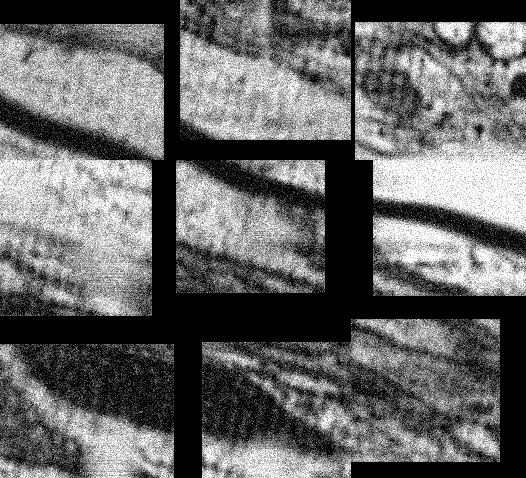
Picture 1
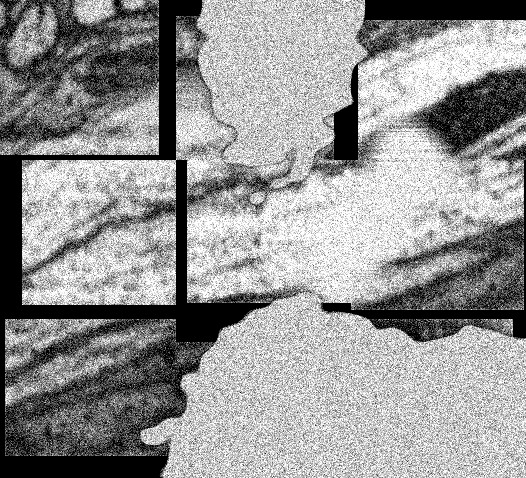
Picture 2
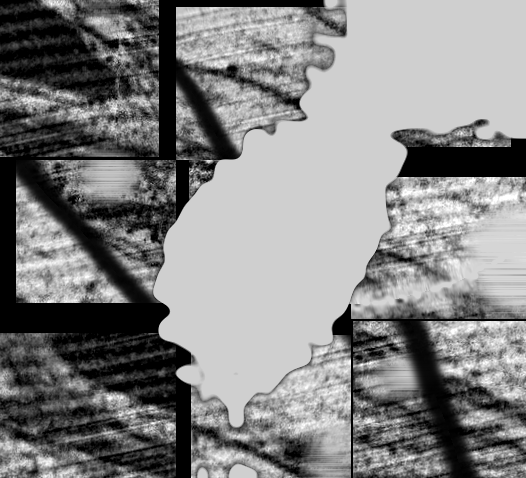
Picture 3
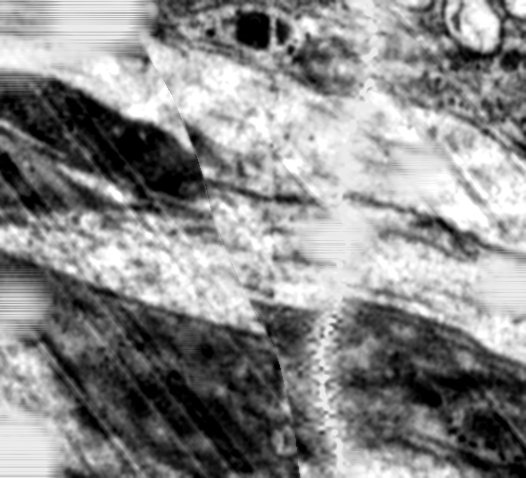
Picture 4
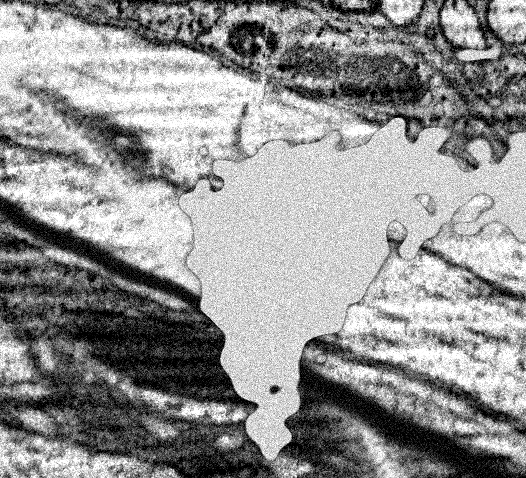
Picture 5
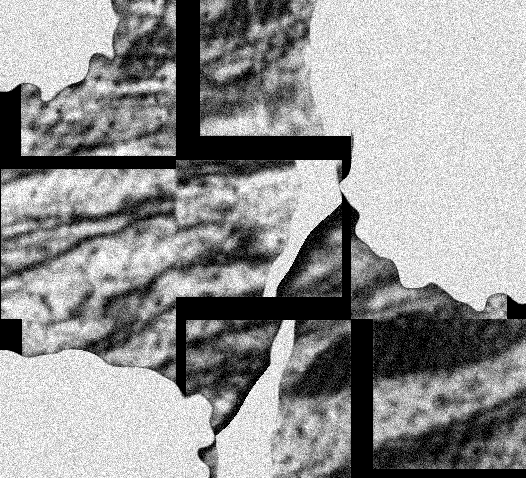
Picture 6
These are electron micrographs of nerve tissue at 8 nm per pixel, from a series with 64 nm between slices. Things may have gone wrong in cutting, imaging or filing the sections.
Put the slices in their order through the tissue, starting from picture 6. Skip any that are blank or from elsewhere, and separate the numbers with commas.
6, 1, 3, 5, 2, 4

